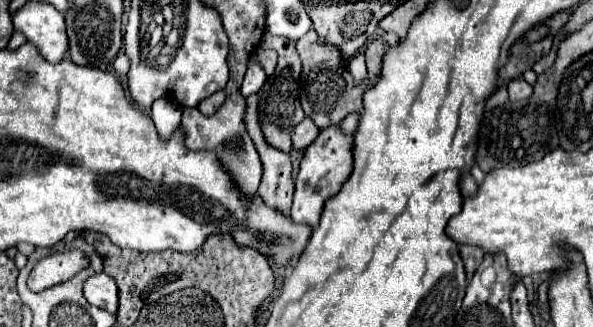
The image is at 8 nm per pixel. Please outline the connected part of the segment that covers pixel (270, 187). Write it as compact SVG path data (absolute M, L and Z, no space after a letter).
M259 95L245 99L245 127L257 147L257 153L263 163L263 177L257 193L263 197L265 205L279 209L289 215L291 197L293 197L293 177L291 177L291 159L289 153L275 147L267 147L263 131L259 131Z

